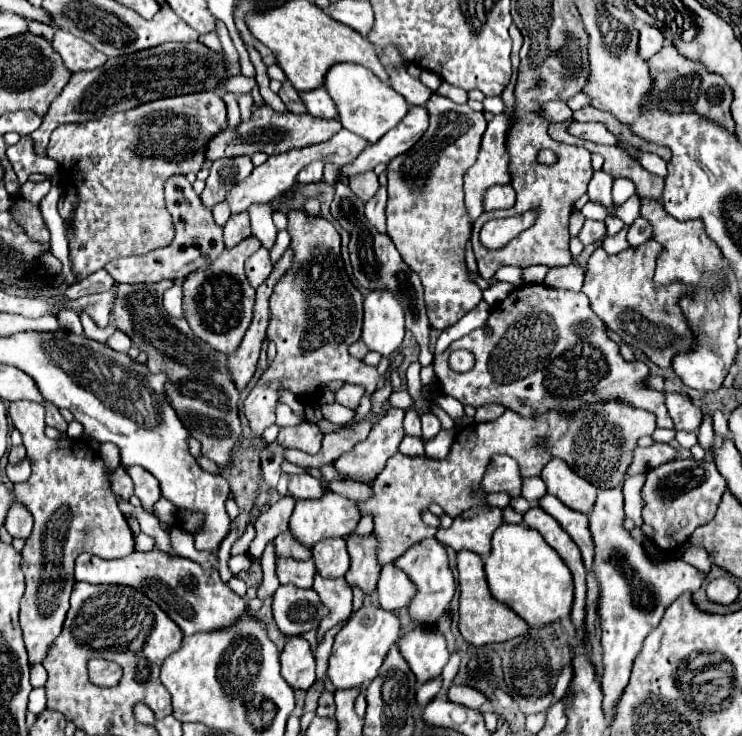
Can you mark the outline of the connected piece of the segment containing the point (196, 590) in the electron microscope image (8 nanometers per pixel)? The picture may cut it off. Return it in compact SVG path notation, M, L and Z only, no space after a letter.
M158 548L150 552L136 550L120 560L104 560L98 556L80 554L76 558L76 580L88 584L122 584L140 590L152 602L156 602L186 636L200 630L230 626L246 610L244 598L236 596L226 584L222 584L214 566L202 566L194 560L166 554Z

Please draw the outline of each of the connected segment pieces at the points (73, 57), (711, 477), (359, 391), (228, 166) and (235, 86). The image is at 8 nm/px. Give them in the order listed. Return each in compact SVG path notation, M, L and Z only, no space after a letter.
M56 30L52 44L56 46L56 52L62 56L64 64L68 66L70 72L90 70L90 68L102 66L108 60L104 54L100 54L88 42L76 38L76 36L72 36L70 32L64 32L64 30Z
M694 458L670 460L650 470L642 488L642 518L644 524L656 530L656 536L652 538L654 544L668 552L678 550L698 526L708 524L714 518L724 490L726 482L716 470L716 464L708 458L700 462Z
M348 384L348 386L344 386L342 390L336 392L336 402L342 404L342 406L348 406L352 410L356 410L360 406L360 398L362 396L364 396L364 388L362 386Z
M250 156L240 158L218 158L210 164L210 176L202 192L202 202L206 208L224 200L224 194L240 180L244 180L254 170Z
M242 75L236 77L228 77L224 88L226 91L233 92L235 94L250 93L257 82L254 78L247 78Z

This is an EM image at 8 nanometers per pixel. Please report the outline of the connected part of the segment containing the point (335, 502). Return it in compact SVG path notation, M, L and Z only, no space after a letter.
M330 492L330 494L324 494L316 502L298 500L288 528L290 528L290 534L294 536L294 540L298 544L312 548L316 542L320 542L324 538L342 538L342 536L350 534L356 528L358 520L360 520L360 512L356 510L356 502L346 498L346 496Z

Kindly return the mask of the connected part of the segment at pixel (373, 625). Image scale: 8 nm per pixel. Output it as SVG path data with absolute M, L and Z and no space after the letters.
M364 604L360 610L356 610L350 620L342 626L342 630L334 638L330 664L328 664L328 678L334 684L336 690L362 690L372 678L376 678L378 668L382 666L384 654L388 648L398 640L398 618L380 606Z

